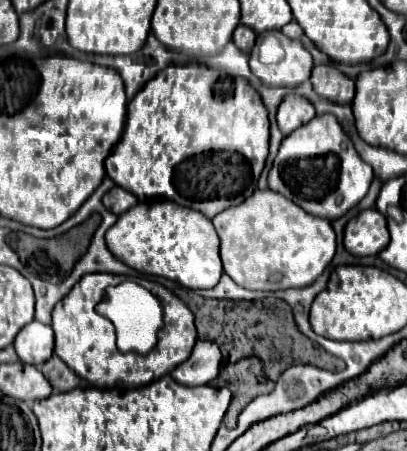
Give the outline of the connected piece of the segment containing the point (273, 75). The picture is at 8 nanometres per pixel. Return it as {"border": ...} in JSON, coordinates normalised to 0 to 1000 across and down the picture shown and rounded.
{"border":[[[698,82],[703,126],[693,140],[649,144],[634,135],[634,95],[614,118],[614,153],[658,193],[727,193],[762,171],[767,122],[747,109],[737,86]]]}

